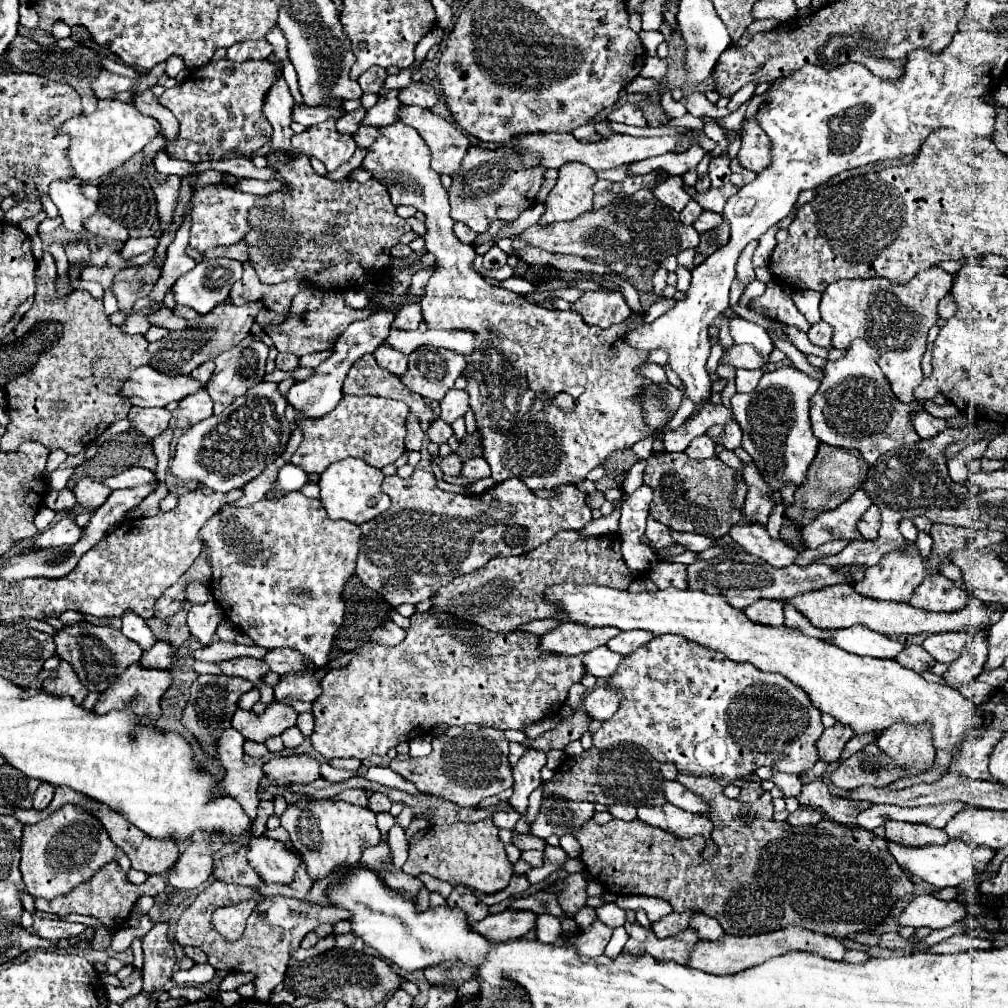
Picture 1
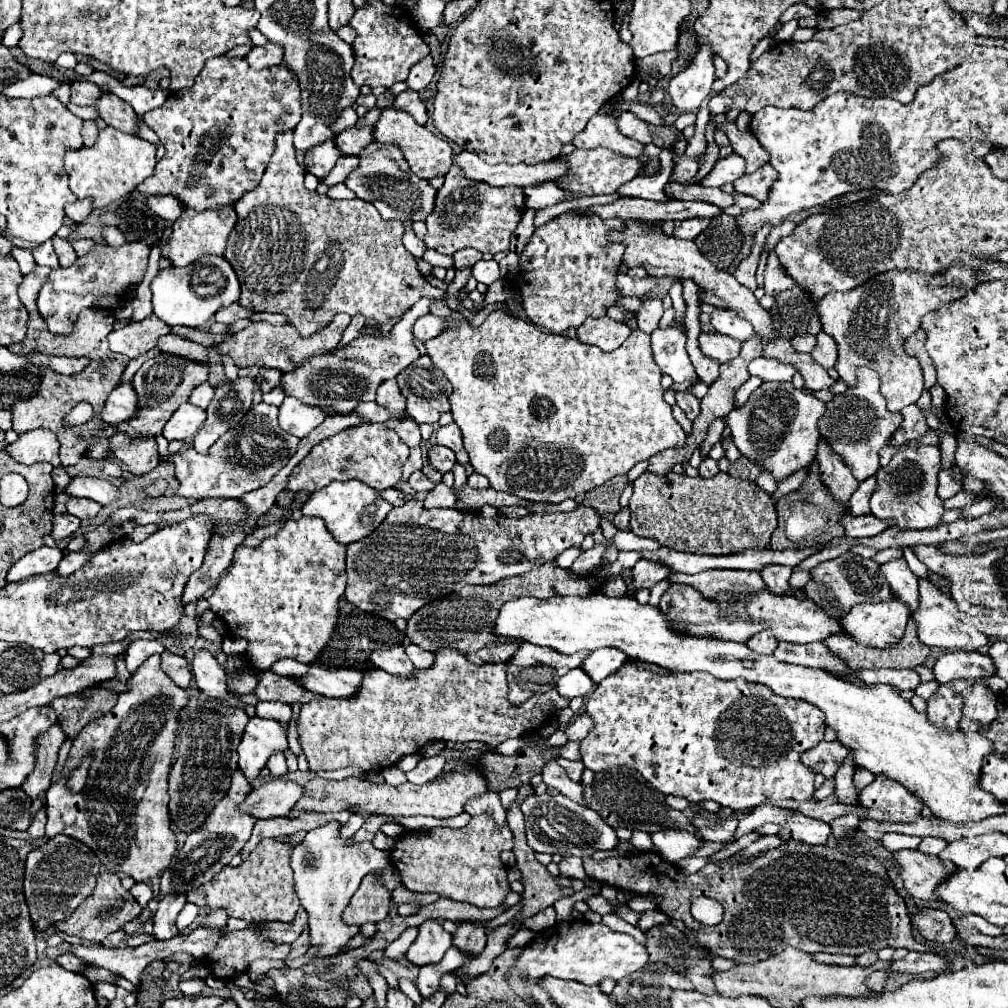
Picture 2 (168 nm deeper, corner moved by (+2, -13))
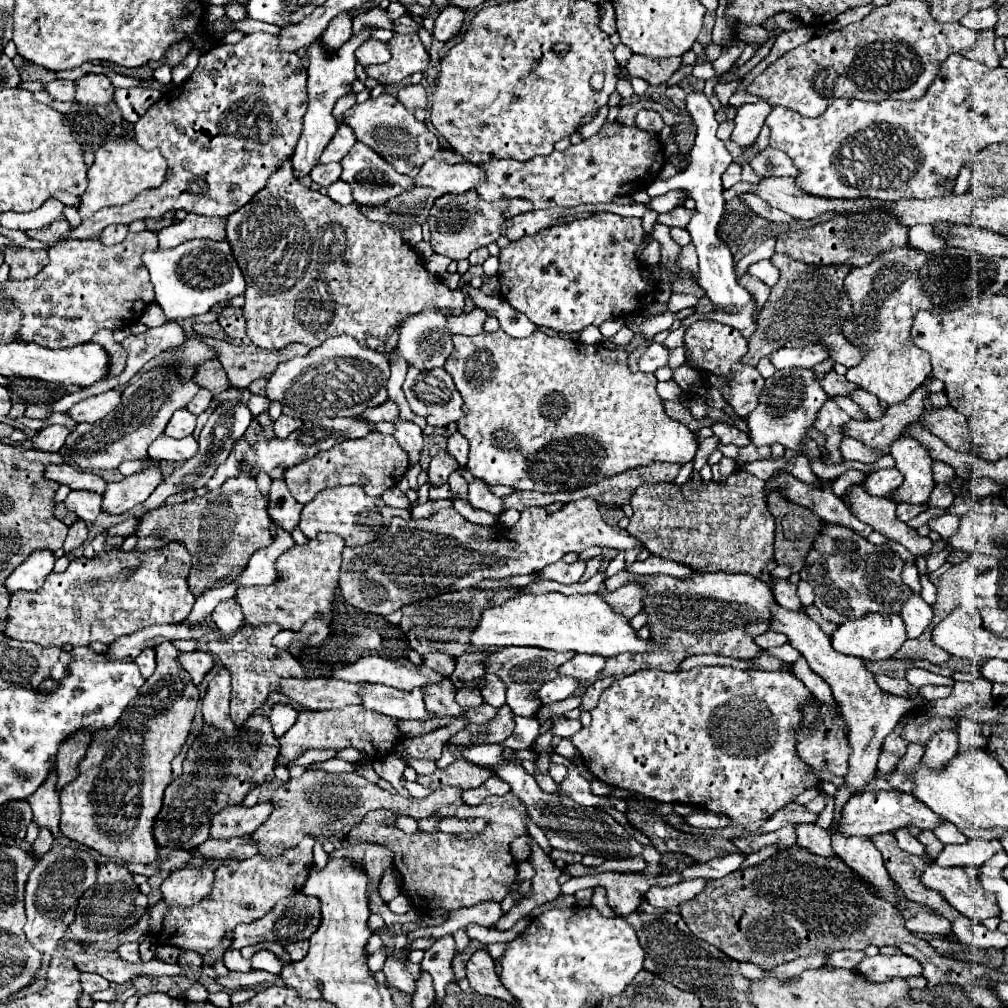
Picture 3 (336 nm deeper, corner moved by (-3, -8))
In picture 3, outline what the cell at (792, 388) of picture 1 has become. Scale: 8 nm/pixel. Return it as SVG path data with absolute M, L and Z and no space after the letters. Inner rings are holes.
M787 368L787 370L777 370L771 378L765 380L765 386L759 394L759 404L757 408L745 418L749 426L749 436L753 444L781 444L783 448L797 450L799 454L803 452L803 440L809 438L809 430L813 428L817 414L821 406L827 402L825 390L819 386L815 380L813 370L803 370L803 368Z

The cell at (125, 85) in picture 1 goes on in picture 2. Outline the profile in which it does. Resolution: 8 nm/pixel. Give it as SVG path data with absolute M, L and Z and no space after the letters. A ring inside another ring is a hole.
M74 81L70 89L70 101L76 105L94 105L100 95L100 87L90 81Z

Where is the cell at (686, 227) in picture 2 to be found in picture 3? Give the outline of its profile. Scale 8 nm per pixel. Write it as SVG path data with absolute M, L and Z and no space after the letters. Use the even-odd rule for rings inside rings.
M677 206L673 208L671 212L665 212L665 214L659 214L659 222L667 224L667 226L677 226L677 228L685 228L687 222L695 216L695 210L687 210L685 206Z

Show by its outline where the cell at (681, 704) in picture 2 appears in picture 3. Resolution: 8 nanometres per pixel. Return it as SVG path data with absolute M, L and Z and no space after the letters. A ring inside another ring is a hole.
M705 666L705 668L693 668L687 672L661 672L661 670L639 670L633 672L629 676L623 676L621 682L613 682L609 688L605 688L599 696L597 706L591 710L591 724L581 728L571 742L575 744L575 748L581 752L581 758L585 762L585 766L595 774L597 780L607 782L609 786L615 788L625 788L625 790L633 790L639 792L647 798L659 800L659 802L681 802L681 804L691 804L691 806L701 806L707 808L711 812L717 814L727 814L731 816L731 826L743 828L749 824L755 824L759 820L769 818L771 814L775 814L779 808L791 804L799 794L803 794L807 788L813 788L819 784L817 774L811 770L811 766L807 766L797 750L797 732L803 730L803 722L805 722L805 714L803 708L815 704L815 696L811 694L811 690L797 680L793 674L785 674L785 672L751 672L751 670L735 670L735 668L721 668L721 666Z

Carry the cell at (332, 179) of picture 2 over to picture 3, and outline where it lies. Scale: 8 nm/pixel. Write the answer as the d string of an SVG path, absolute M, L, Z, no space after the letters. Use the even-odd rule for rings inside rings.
M331 162L331 164L317 164L311 170L311 180L317 182L319 186L331 186L333 182L337 182L341 178L341 164L339 162Z

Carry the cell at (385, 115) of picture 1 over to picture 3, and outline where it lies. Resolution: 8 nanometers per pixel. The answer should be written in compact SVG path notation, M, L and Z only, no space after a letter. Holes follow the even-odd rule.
M339 124L337 134L333 136L329 146L321 154L321 162L323 164L327 164L327 162L339 162L355 146L355 142L357 142L357 138L355 138L353 128L347 126L347 124Z

